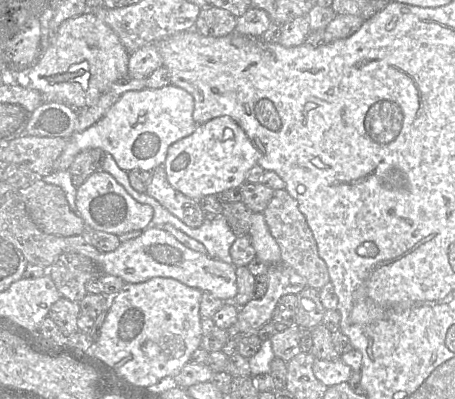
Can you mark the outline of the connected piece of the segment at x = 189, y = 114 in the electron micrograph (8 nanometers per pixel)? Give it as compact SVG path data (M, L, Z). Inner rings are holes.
M173 84L127 91L99 121L83 132L74 132L67 139L64 150L54 163L54 171L68 170L76 155L90 148L99 148L111 154L117 165L127 172L153 171L164 165L171 144L196 130L198 124L193 119L193 111L193 96Z

